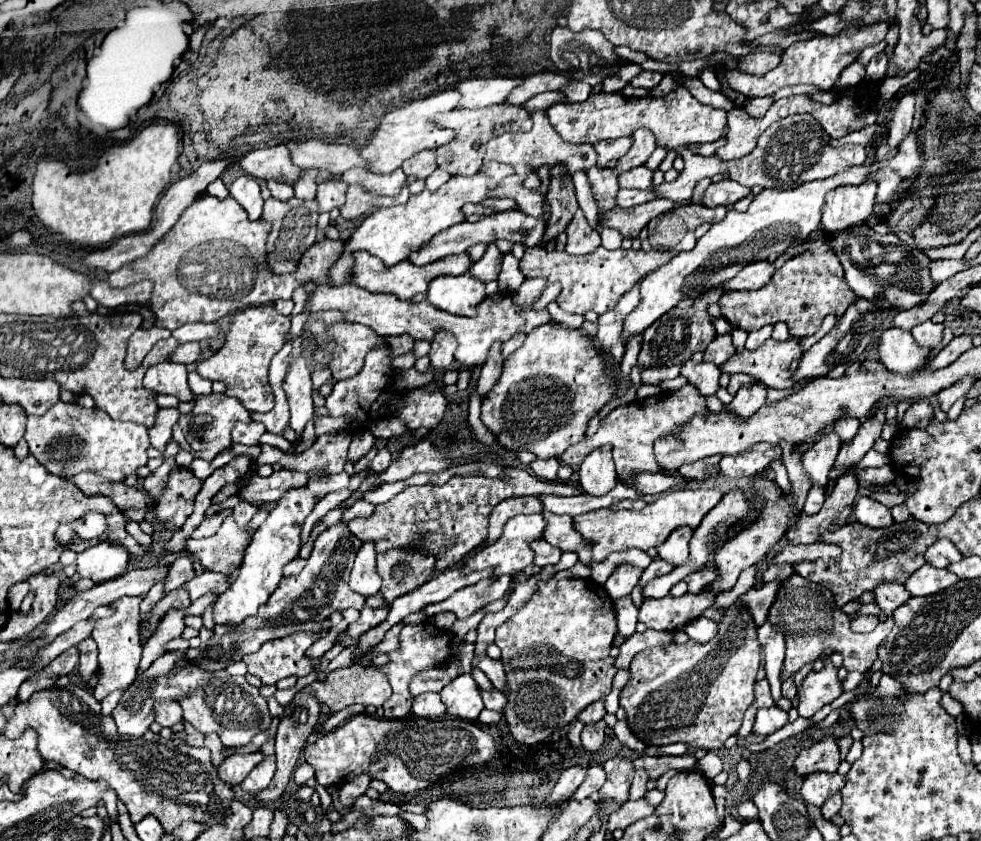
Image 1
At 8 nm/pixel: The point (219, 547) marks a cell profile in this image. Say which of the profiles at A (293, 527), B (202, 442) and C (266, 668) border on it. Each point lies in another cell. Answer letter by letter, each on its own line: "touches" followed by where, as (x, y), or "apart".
A: touches (246, 548)
B: apart
C: apart

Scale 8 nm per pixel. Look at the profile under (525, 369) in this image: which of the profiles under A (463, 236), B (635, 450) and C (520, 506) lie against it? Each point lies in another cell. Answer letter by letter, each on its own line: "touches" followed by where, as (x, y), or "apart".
A: apart
B: touches (571, 445)
C: apart

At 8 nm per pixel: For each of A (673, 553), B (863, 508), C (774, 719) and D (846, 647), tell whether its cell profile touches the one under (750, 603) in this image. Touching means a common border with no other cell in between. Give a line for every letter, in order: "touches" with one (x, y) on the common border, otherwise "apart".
A: apart
B: apart
C: apart
D: touches (773, 600)

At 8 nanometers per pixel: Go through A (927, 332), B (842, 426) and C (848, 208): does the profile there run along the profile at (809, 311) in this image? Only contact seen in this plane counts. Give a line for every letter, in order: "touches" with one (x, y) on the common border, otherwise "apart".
A: apart
B: apart
C: apart

